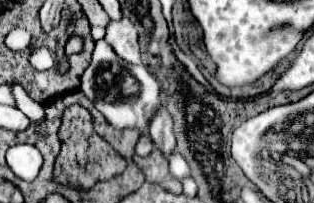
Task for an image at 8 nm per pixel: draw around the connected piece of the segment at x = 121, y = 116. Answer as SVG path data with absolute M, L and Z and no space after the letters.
M98 40L94 54L92 54L92 64L86 68L82 74L82 84L80 90L98 106L98 110L106 116L106 120L118 128L138 128L142 134L148 130L148 122L152 114L158 108L158 94L160 94L160 84L154 80L154 76L146 70L144 64L134 64L130 66L128 62L122 62L112 50L112 46L106 40Z

